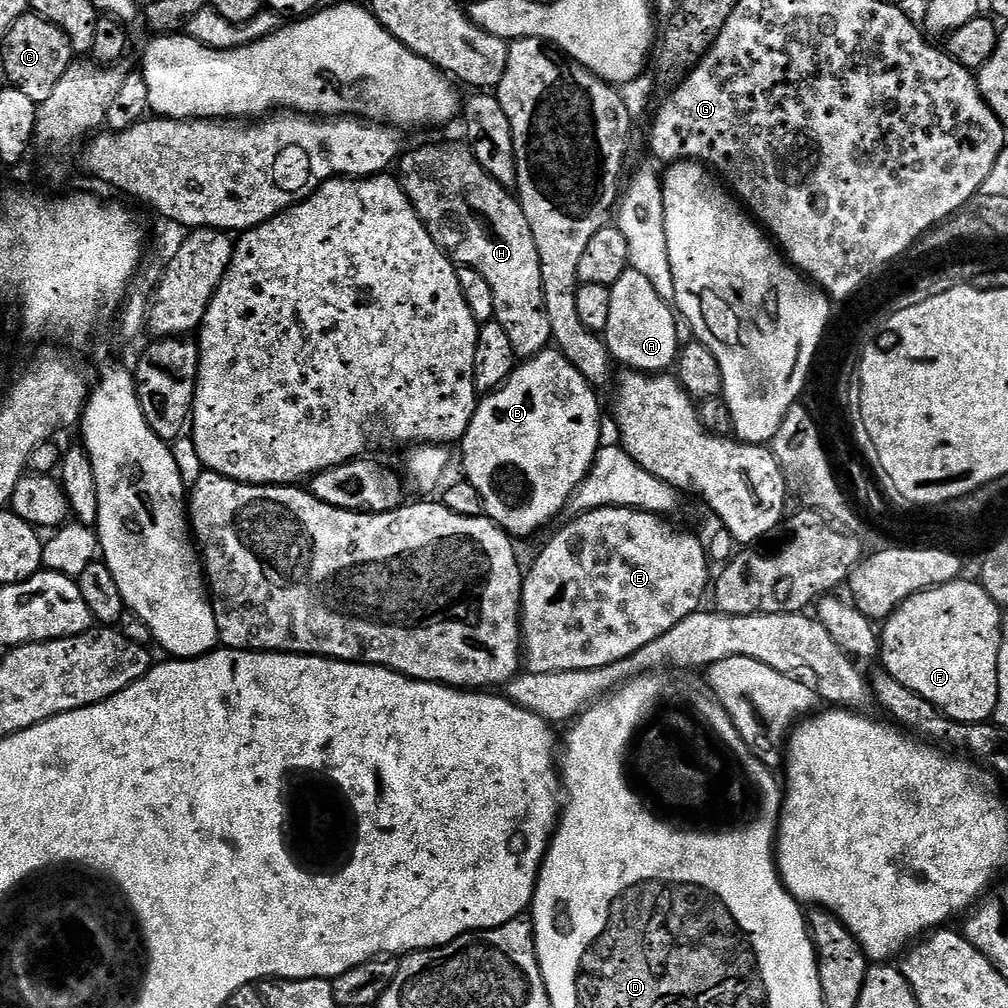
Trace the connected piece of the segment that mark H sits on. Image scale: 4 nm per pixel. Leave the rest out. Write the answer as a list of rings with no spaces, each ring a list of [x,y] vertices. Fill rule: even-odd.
[[[436,144],[433,148],[420,148],[417,152],[401,155],[398,161],[398,179],[404,193],[410,198],[414,210],[426,226],[430,238],[434,238],[452,263],[462,268],[473,268],[486,278],[494,294],[495,323],[506,330],[510,346],[521,361],[531,360],[553,343],[550,330],[550,314],[546,314],[546,298],[542,290],[542,266],[530,222],[522,210],[519,199],[509,189],[503,188],[479,162],[467,147],[447,148]]]

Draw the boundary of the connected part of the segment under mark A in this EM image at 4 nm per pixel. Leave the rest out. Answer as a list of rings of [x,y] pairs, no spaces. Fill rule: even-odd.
[[[629,268],[618,278],[618,282],[610,285],[610,322],[606,322],[606,330],[602,339],[608,346],[617,365],[633,372],[664,374],[676,363],[676,357],[682,347],[676,333],[677,313],[667,300],[658,298],[658,290],[650,286],[650,278],[638,274],[638,270]]]

